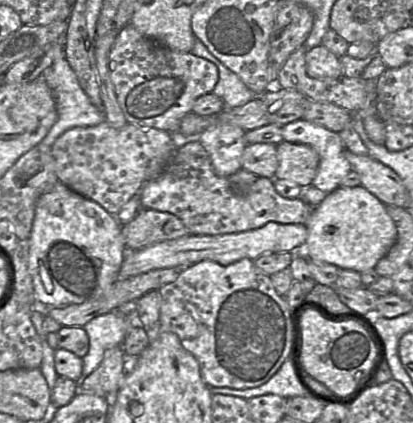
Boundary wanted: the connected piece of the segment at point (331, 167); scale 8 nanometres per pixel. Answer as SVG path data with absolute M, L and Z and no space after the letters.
M304 119L285 124L281 129L283 140L306 144L317 151L320 163L312 186L327 193L341 186L352 166L345 156L346 149L337 132Z

